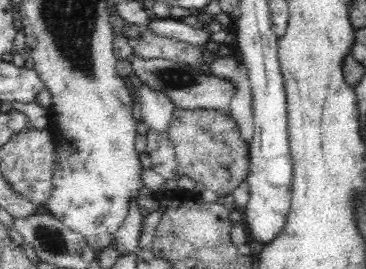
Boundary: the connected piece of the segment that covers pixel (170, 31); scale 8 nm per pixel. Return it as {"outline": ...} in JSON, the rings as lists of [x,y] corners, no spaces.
{"outline":[[[173,17],[153,19],[143,27],[155,34],[175,38],[177,41],[185,42],[195,46],[211,46],[211,32],[197,29],[191,25],[185,24],[183,19],[174,19]]]}

